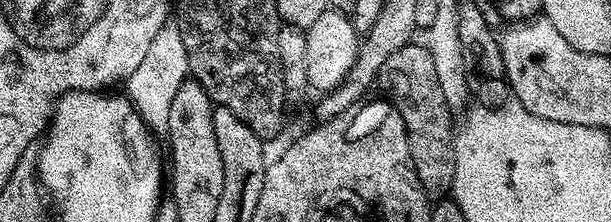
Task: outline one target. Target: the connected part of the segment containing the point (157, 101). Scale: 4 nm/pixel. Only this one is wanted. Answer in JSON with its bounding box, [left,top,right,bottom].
[126,20,189,131]

